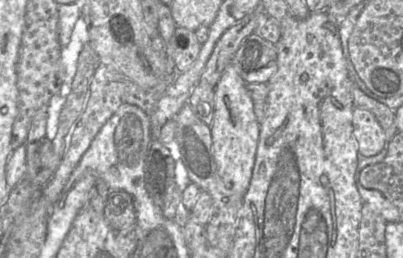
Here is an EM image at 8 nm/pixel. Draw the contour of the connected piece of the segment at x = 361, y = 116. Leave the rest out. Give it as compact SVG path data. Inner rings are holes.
M355 107L352 115L353 133L361 156L378 154L387 146L385 133L372 112Z

